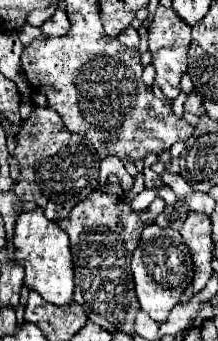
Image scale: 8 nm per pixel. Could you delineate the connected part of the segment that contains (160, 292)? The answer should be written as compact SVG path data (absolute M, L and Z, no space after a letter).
M156 224L146 226L140 244L132 254L132 274L136 284L136 296L140 300L142 310L152 320L166 322L170 310L178 304L182 292L190 286L190 276L192 276L190 250L182 244L178 230L160 228Z

